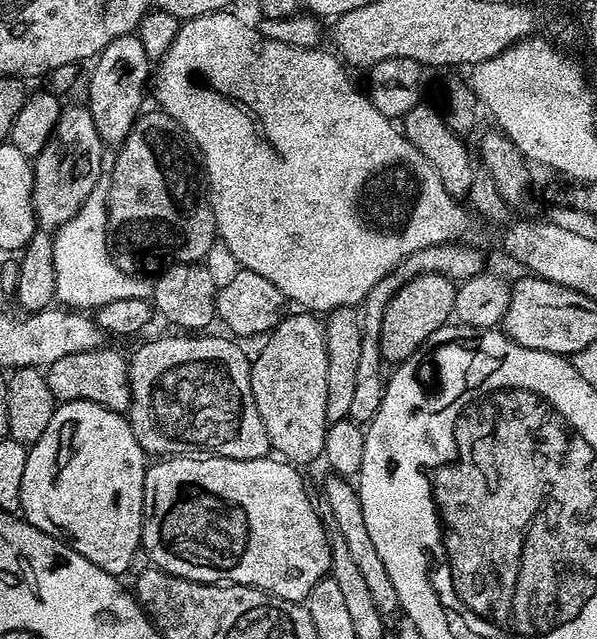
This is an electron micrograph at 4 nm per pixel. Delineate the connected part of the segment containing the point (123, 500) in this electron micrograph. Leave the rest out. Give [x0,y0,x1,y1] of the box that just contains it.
[19,400,148,576]

